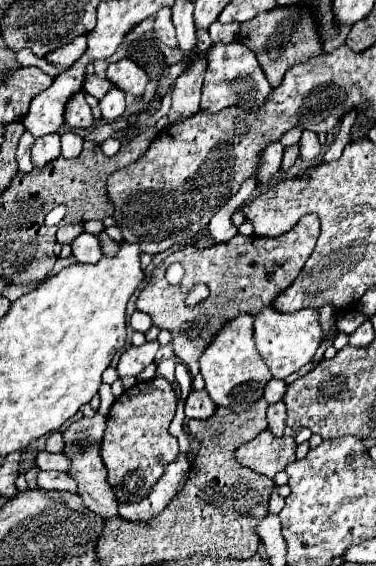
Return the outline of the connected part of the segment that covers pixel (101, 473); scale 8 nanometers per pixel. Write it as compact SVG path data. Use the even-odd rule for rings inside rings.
M96 414L94 418L74 420L64 430L64 440L66 440L64 454L72 458L72 470L68 474L78 482L78 494L82 496L84 506L102 518L112 518L112 516L118 516L118 508L116 508L118 502L116 502L112 486L106 480L106 470L100 458L100 438L104 434L104 426L106 426L106 418L100 414Z

